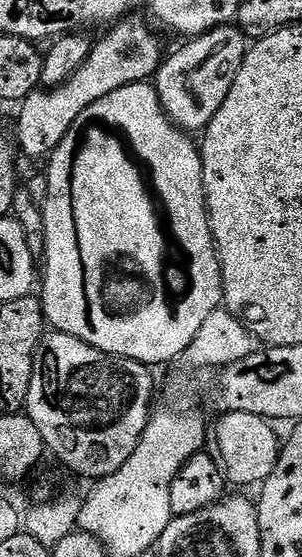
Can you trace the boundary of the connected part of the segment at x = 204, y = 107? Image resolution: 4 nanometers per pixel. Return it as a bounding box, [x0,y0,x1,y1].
[155,24,247,132]

